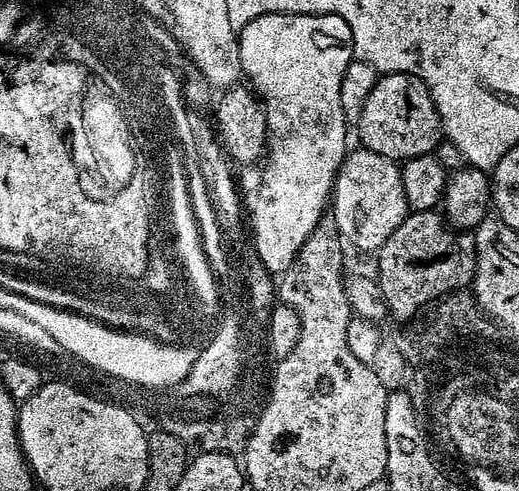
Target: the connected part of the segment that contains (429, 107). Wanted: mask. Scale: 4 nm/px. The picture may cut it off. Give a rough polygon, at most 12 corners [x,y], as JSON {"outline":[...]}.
{"outline":[[378,74],[355,122],[385,159],[430,154],[443,135],[425,84]]}

